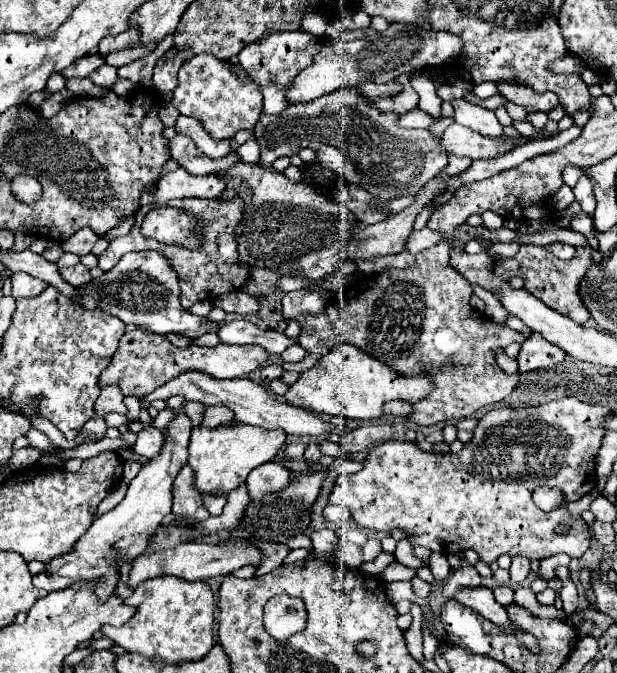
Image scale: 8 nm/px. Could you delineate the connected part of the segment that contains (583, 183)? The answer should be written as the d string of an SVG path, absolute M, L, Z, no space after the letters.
M580 178L578 180L578 184L574 186L574 196L576 196L576 202L582 206L582 210L592 216L594 208L596 208L596 198L592 194L590 178Z

